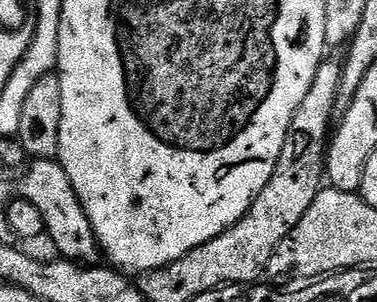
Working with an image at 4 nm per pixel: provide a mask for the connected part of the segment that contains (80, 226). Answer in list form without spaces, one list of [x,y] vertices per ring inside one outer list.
[[[58,159],[35,160],[23,174],[18,195],[24,200],[33,201],[37,210],[41,210],[47,227],[46,235],[51,236],[52,242],[55,243],[55,248],[59,251],[56,253],[65,260],[98,261],[95,259],[100,259],[101,256],[99,240],[95,237],[93,226],[69,182],[69,174],[65,174],[65,170],[59,164]]]

